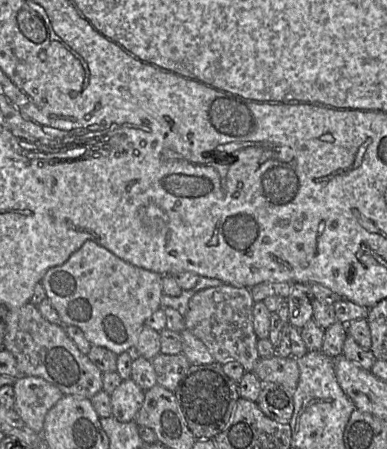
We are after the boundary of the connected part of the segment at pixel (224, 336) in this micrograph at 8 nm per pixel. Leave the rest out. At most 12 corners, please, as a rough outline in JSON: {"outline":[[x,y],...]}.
{"outline":[[226,284],[189,300],[186,328],[217,363],[260,359],[250,288]]}

